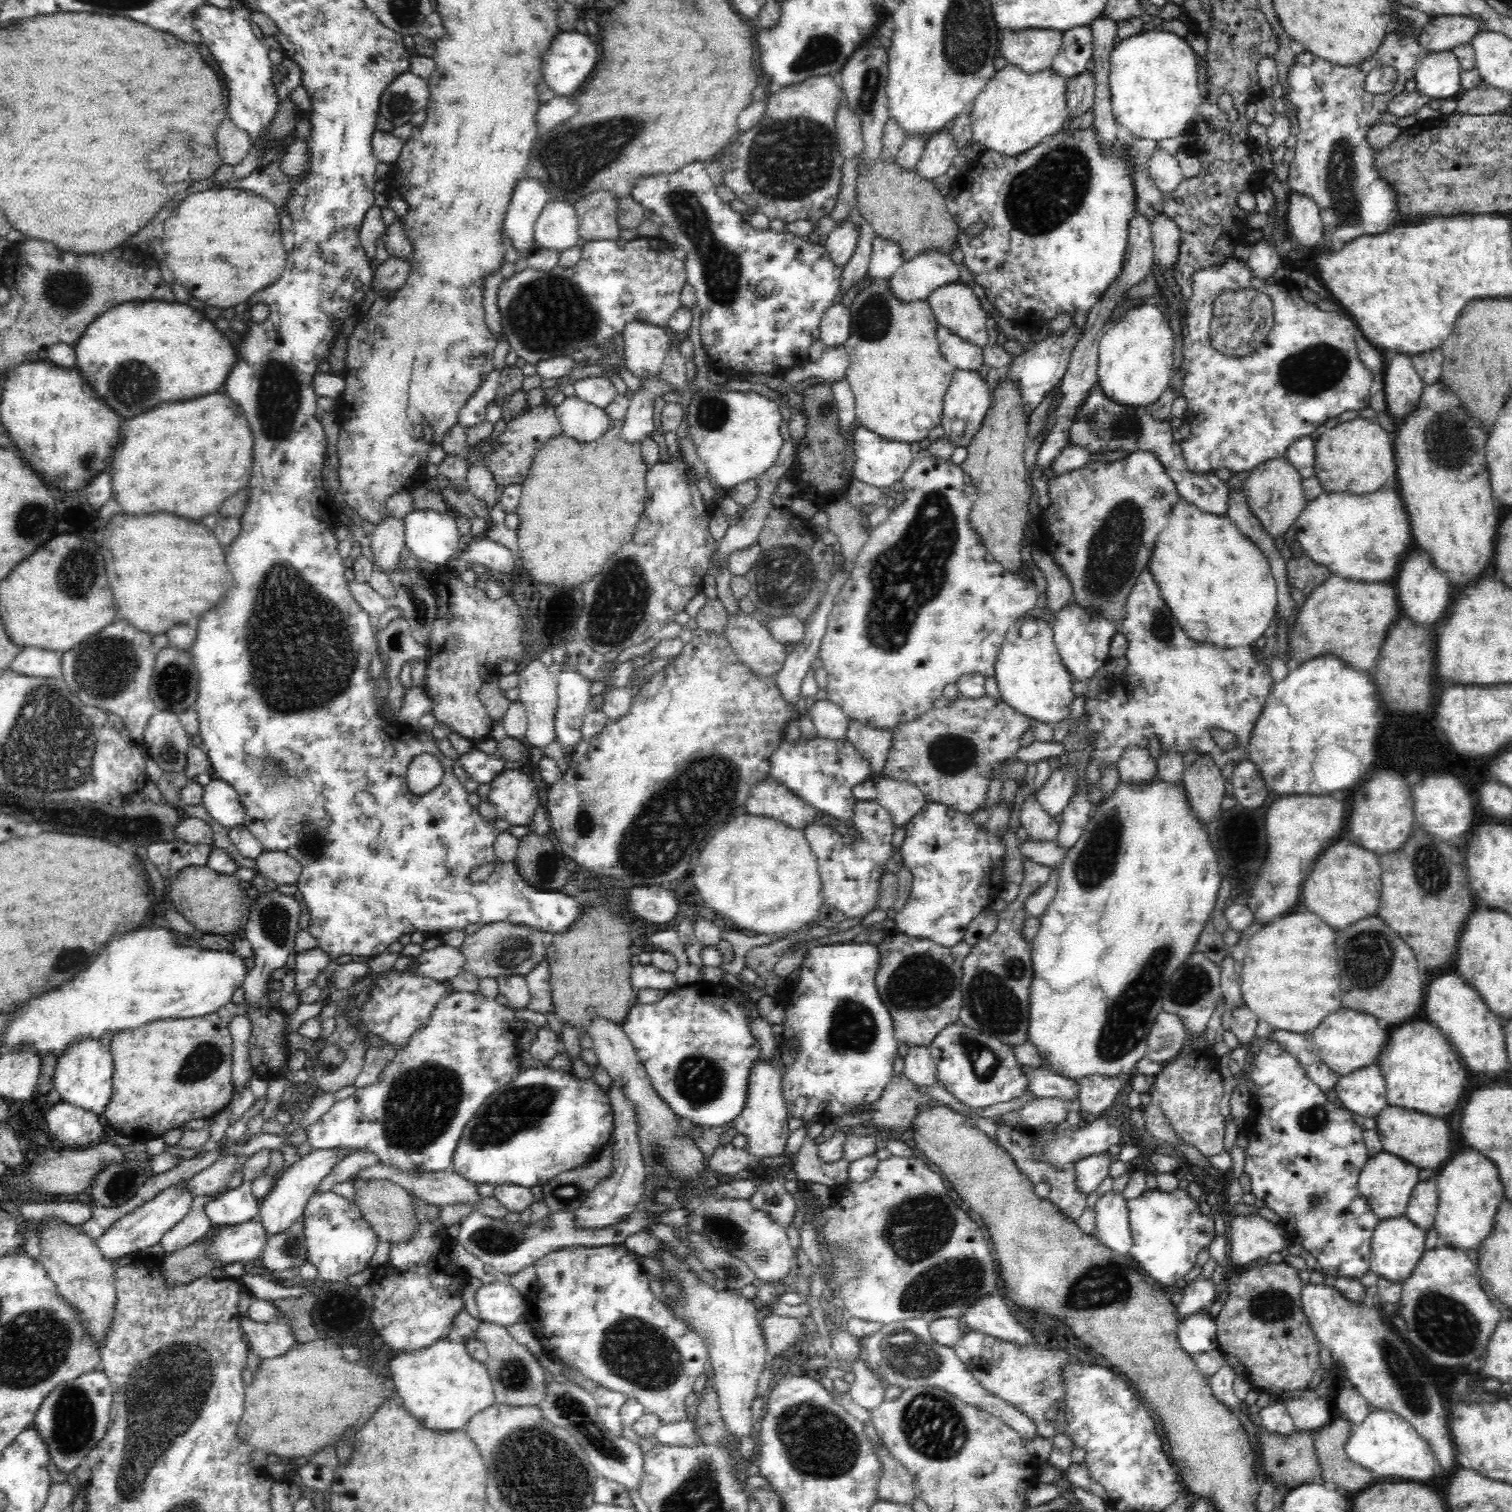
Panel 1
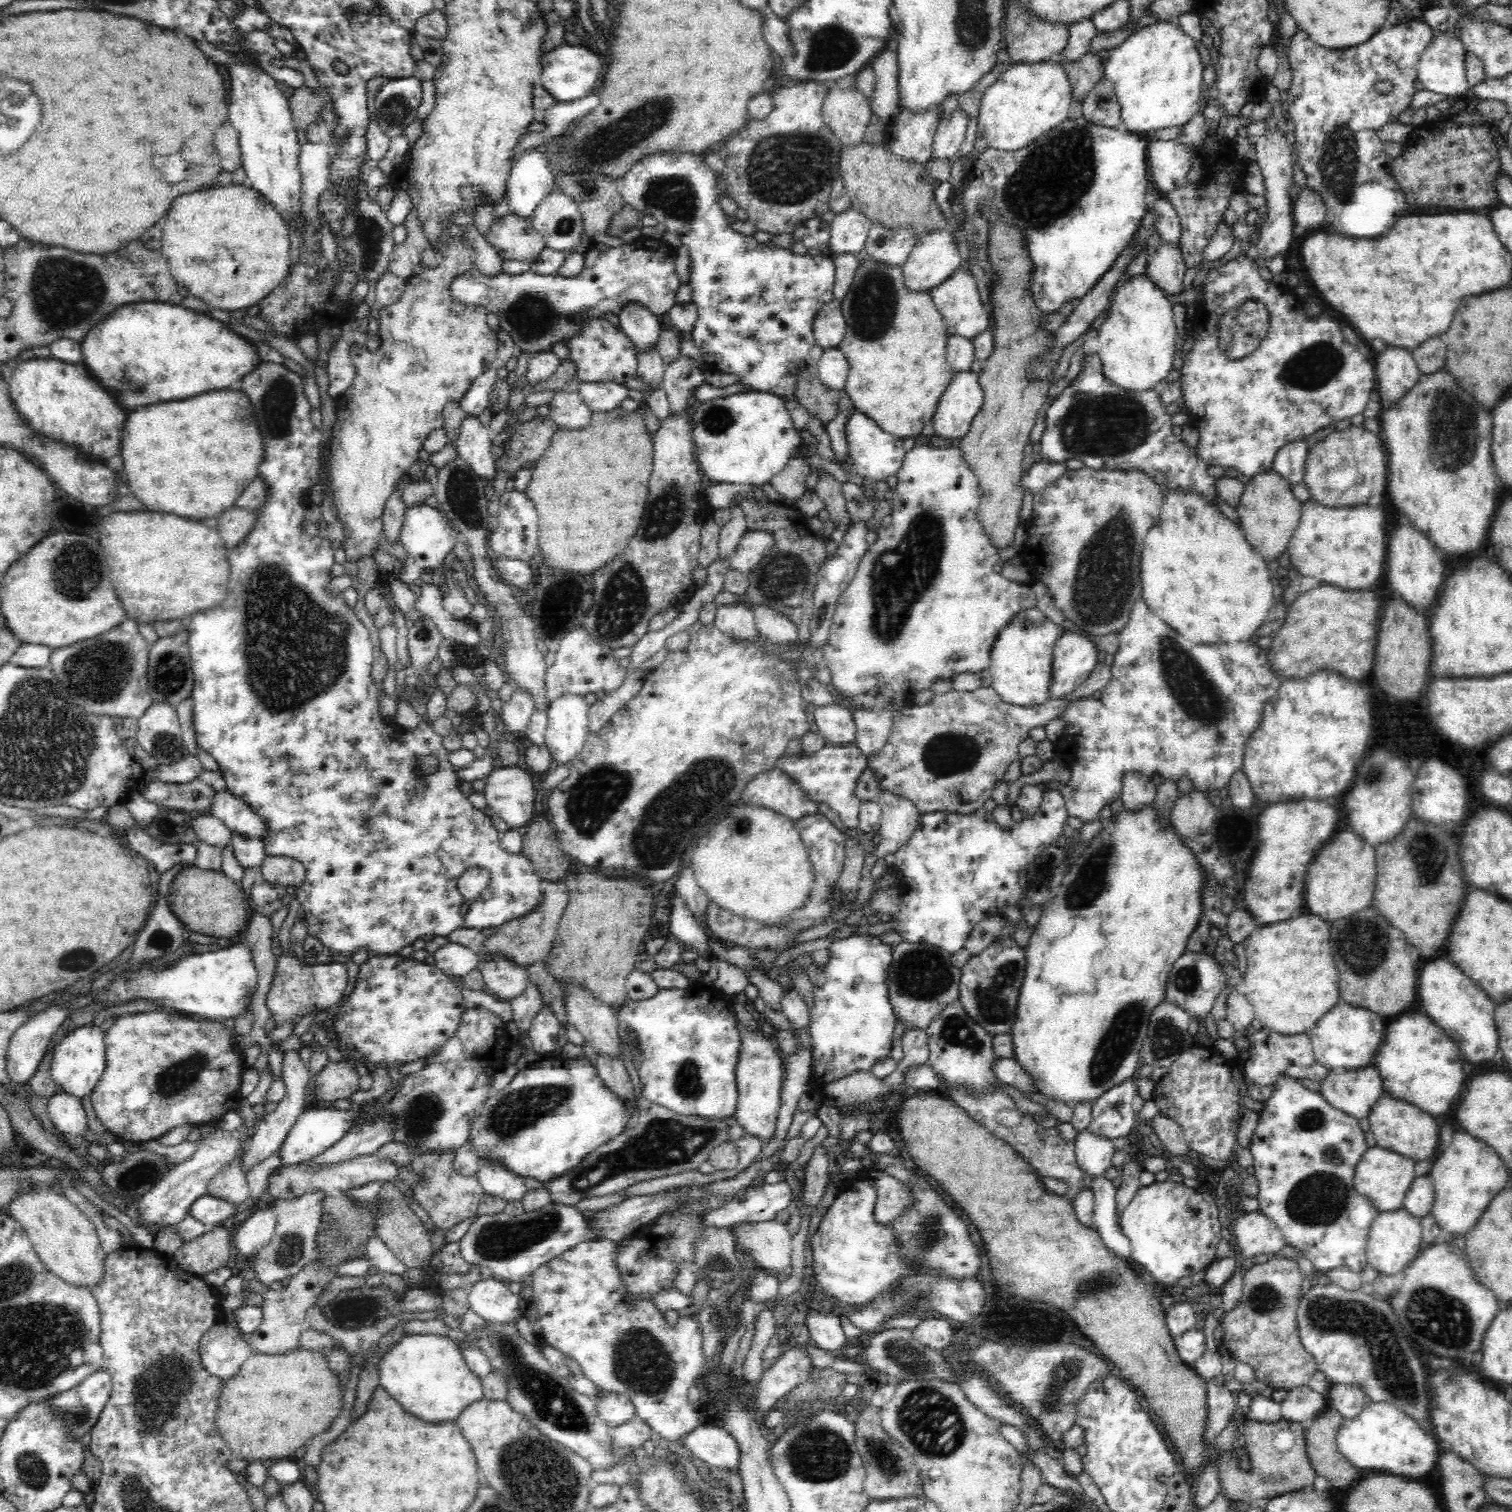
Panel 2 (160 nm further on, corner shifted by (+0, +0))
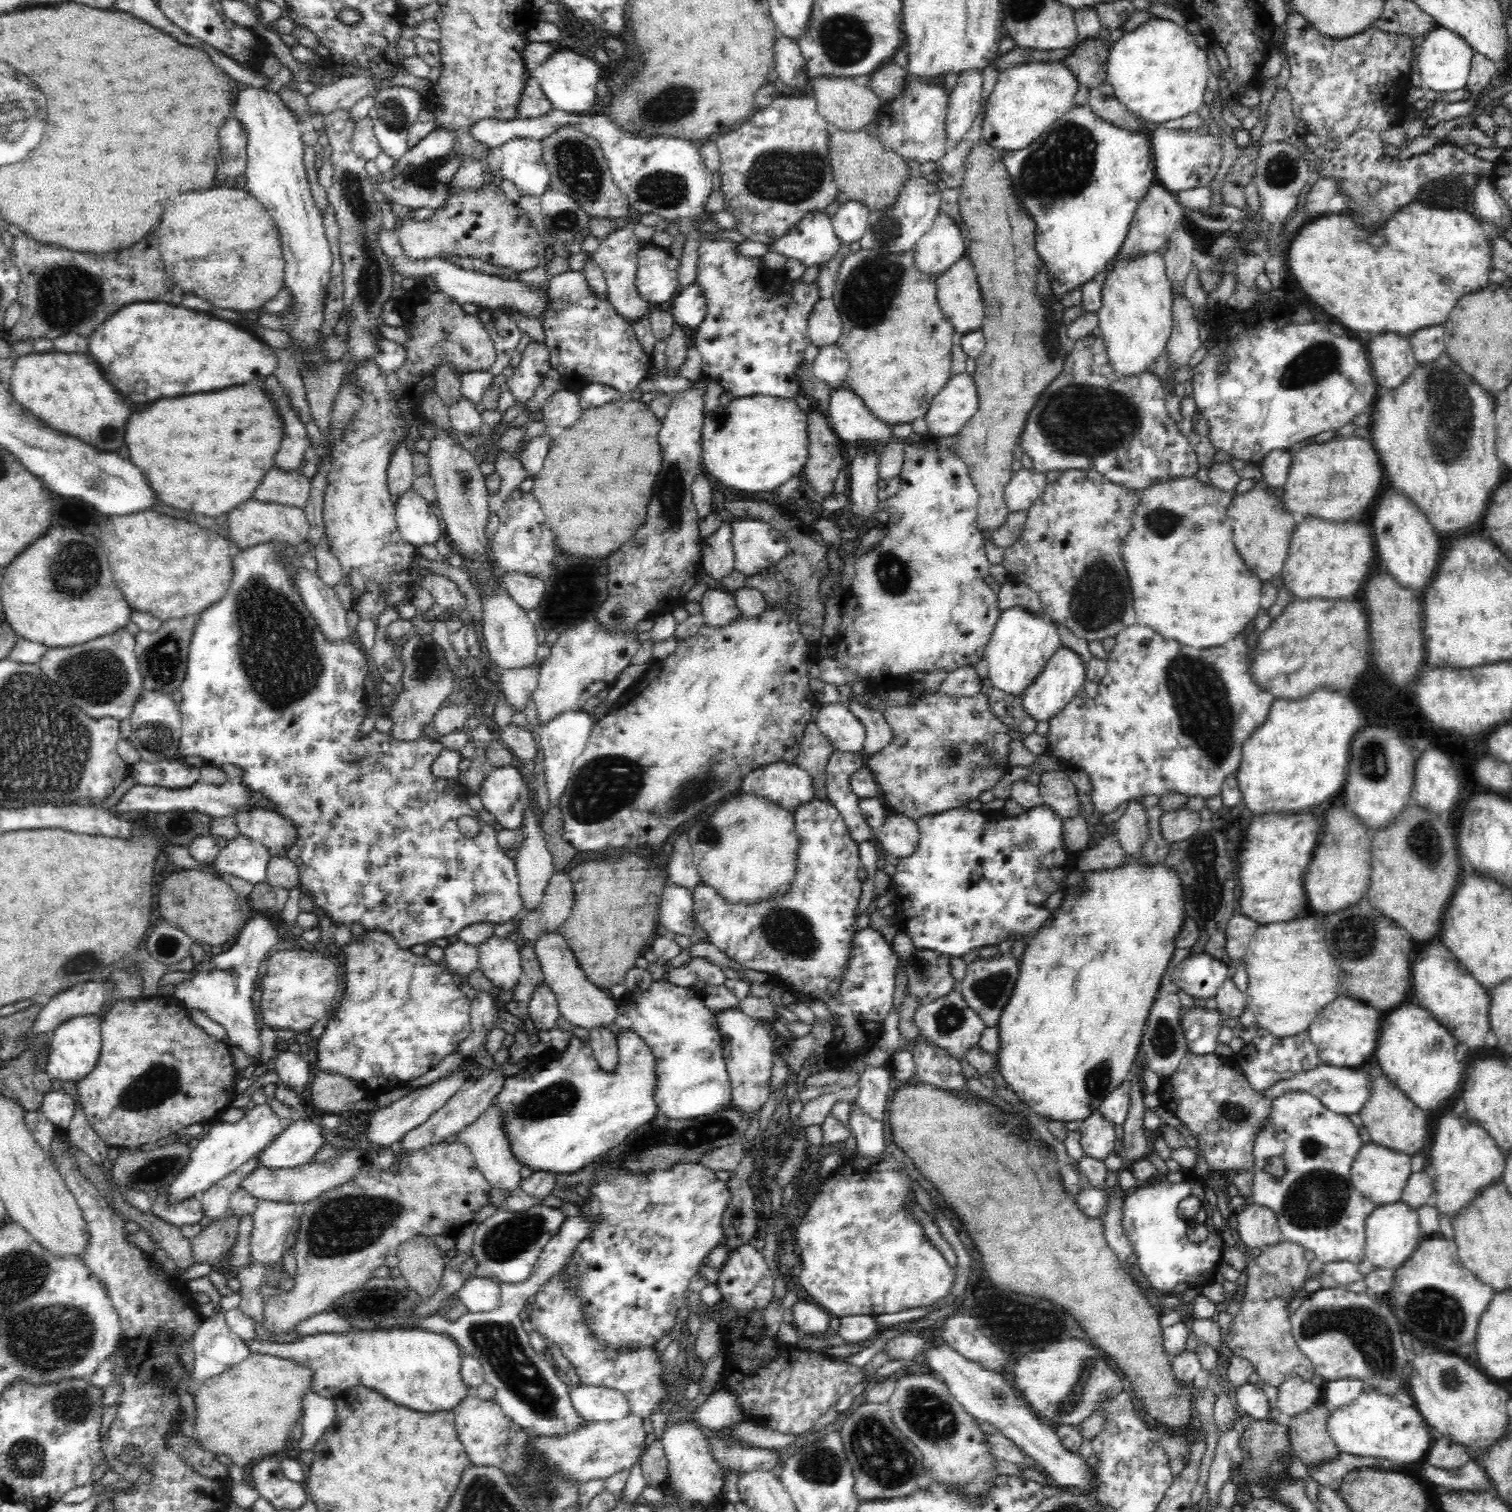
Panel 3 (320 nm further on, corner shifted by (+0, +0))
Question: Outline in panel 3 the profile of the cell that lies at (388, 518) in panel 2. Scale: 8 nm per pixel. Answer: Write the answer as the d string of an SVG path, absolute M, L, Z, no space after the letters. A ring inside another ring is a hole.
M398 440L394 444L391 453L390 464L386 470L387 485L391 494L391 499L398 500L402 492L406 492L415 477L412 476L412 452L409 450L404 440Z

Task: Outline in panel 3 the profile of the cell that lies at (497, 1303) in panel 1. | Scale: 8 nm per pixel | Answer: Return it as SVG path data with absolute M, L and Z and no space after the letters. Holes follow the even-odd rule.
M474 1276L460 1287L456 1296L470 1312L490 1312L500 1302L500 1287L494 1279Z

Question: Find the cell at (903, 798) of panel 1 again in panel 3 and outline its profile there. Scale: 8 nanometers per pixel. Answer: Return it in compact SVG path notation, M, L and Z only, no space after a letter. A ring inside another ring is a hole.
M904 813L886 816L886 822L876 833L877 840L882 842L882 850L885 850L890 858L899 860L912 856L917 848L919 836L917 821Z

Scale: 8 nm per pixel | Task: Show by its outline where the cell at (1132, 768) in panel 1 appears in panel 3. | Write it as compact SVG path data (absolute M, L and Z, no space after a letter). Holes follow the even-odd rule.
M1134 799L1129 802L1124 814L1109 824L1109 828L1112 828L1118 837L1120 847L1130 857L1139 856L1142 847L1150 836L1146 811Z

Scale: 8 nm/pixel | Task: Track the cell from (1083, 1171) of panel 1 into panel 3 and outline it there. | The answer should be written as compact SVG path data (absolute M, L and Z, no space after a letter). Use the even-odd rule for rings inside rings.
M1097 1110L1080 1124L1079 1134L1085 1156L1104 1160L1114 1150L1117 1139L1115 1125L1106 1121Z

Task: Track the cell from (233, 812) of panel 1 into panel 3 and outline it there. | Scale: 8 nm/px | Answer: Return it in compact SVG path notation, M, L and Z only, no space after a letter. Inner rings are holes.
M258 807L235 814L239 834L266 846L270 857L287 857L288 849L298 840L295 826L288 818Z

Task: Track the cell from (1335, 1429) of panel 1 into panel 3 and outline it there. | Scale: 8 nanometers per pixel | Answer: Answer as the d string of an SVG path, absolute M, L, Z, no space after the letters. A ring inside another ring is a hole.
M1321 1401L1304 1412L1292 1416L1287 1425L1288 1439L1294 1448L1295 1455L1308 1466L1316 1466L1336 1458L1339 1448L1328 1434L1326 1420L1330 1411Z

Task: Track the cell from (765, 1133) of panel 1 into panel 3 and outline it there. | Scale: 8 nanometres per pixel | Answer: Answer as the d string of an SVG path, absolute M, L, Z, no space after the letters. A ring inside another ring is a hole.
M738 1006L719 1010L715 1012L715 1016L716 1029L720 1032L724 1044L723 1057L731 1085L731 1106L744 1112L749 1118L750 1112L760 1110L769 1098L776 1049L772 1045L768 1026L762 1025L758 1019L748 1017Z

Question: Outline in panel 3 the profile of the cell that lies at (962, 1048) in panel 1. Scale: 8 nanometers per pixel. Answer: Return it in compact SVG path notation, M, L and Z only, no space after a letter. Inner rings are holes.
M953 989L946 996L938 998L930 1004L924 1004L915 1012L915 1024L926 1037L939 1048L943 1048L954 1059L965 1058L970 1046L977 1046L980 1034L985 1028L980 1015L967 1005L966 999L960 990Z

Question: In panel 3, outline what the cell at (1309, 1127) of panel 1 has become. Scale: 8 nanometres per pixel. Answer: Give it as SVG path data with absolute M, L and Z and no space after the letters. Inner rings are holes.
M1286 1093L1274 1100L1271 1113L1268 1120L1264 1121L1253 1146L1253 1204L1271 1208L1277 1214L1283 1238L1301 1244L1305 1250L1312 1250L1318 1260L1324 1263L1348 1261L1357 1265L1365 1257L1364 1224L1370 1212L1376 1208L1374 1203L1360 1194L1350 1180L1352 1162L1364 1145L1359 1130L1346 1115L1328 1110L1311 1094ZM1272 1156L1279 1156L1284 1160L1286 1174L1279 1181L1264 1171L1264 1162Z

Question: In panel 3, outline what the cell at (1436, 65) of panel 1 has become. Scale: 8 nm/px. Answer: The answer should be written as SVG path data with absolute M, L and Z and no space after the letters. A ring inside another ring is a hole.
M1438 26L1425 36L1421 46L1418 66L1424 88L1440 93L1454 92L1466 86L1474 52L1462 36Z

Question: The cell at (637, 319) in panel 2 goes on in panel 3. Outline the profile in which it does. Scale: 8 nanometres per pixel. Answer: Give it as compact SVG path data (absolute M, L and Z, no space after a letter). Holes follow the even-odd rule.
M627 224L625 228L616 230L607 238L601 240L598 250L592 255L593 263L602 269L602 275L604 275L606 281L606 299L616 309L617 314L630 323L639 320L640 316L648 316L648 312L652 307L640 296L635 286L635 274L639 267L637 252L643 244L634 235L633 229L633 224Z

